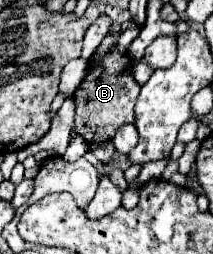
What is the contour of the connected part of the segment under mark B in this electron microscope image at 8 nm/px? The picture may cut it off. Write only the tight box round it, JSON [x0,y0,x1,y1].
[73,48,139,144]

